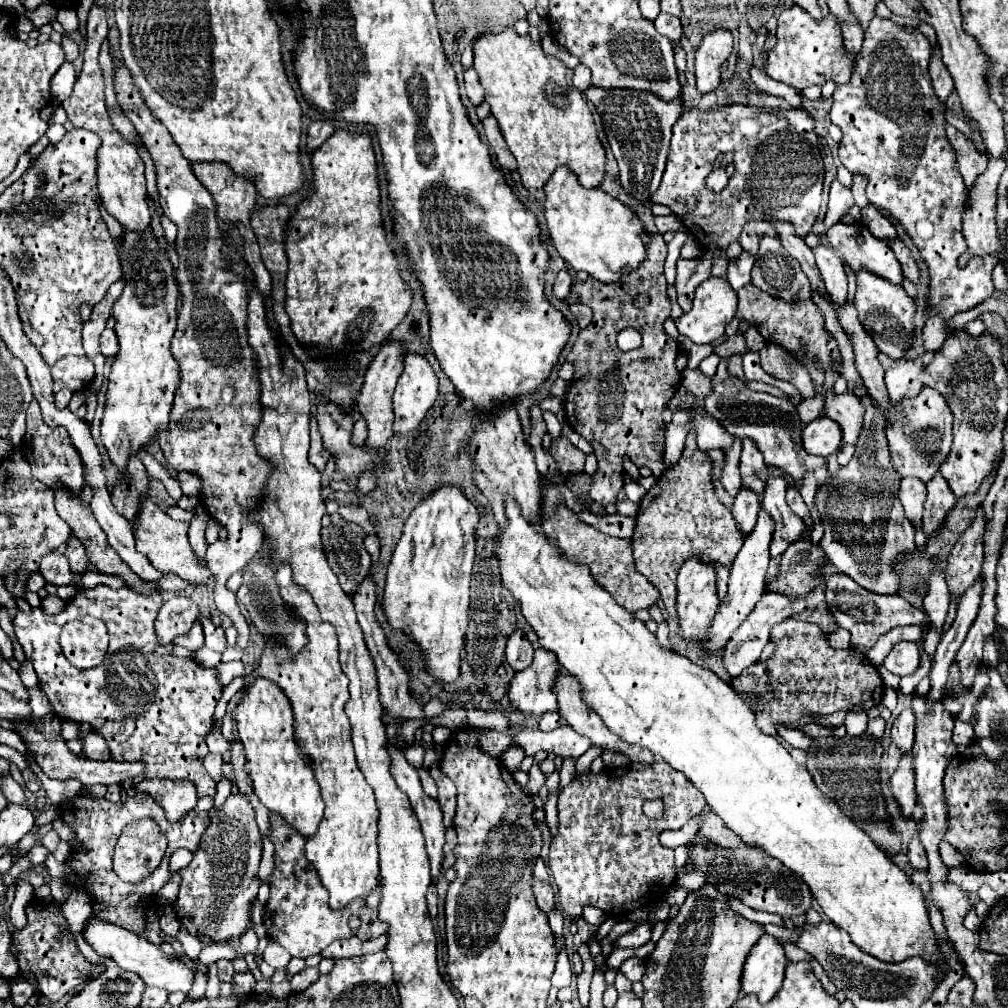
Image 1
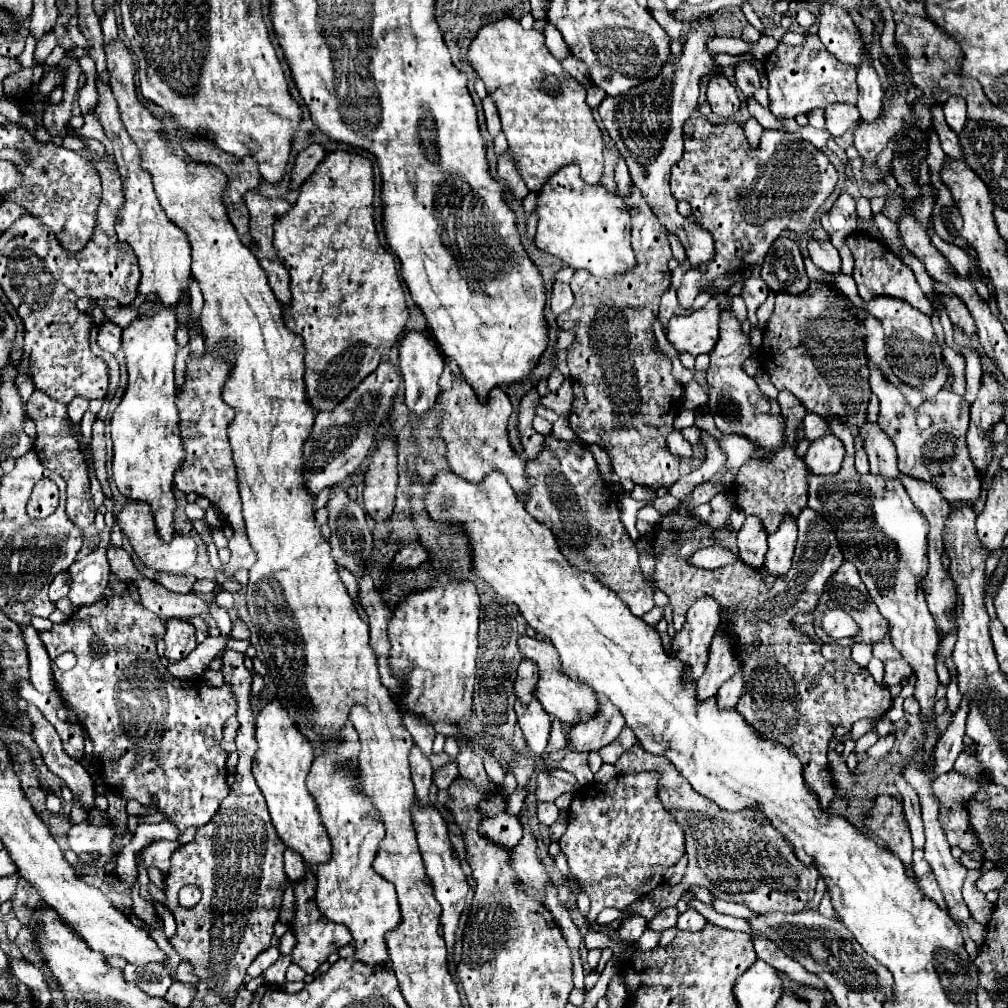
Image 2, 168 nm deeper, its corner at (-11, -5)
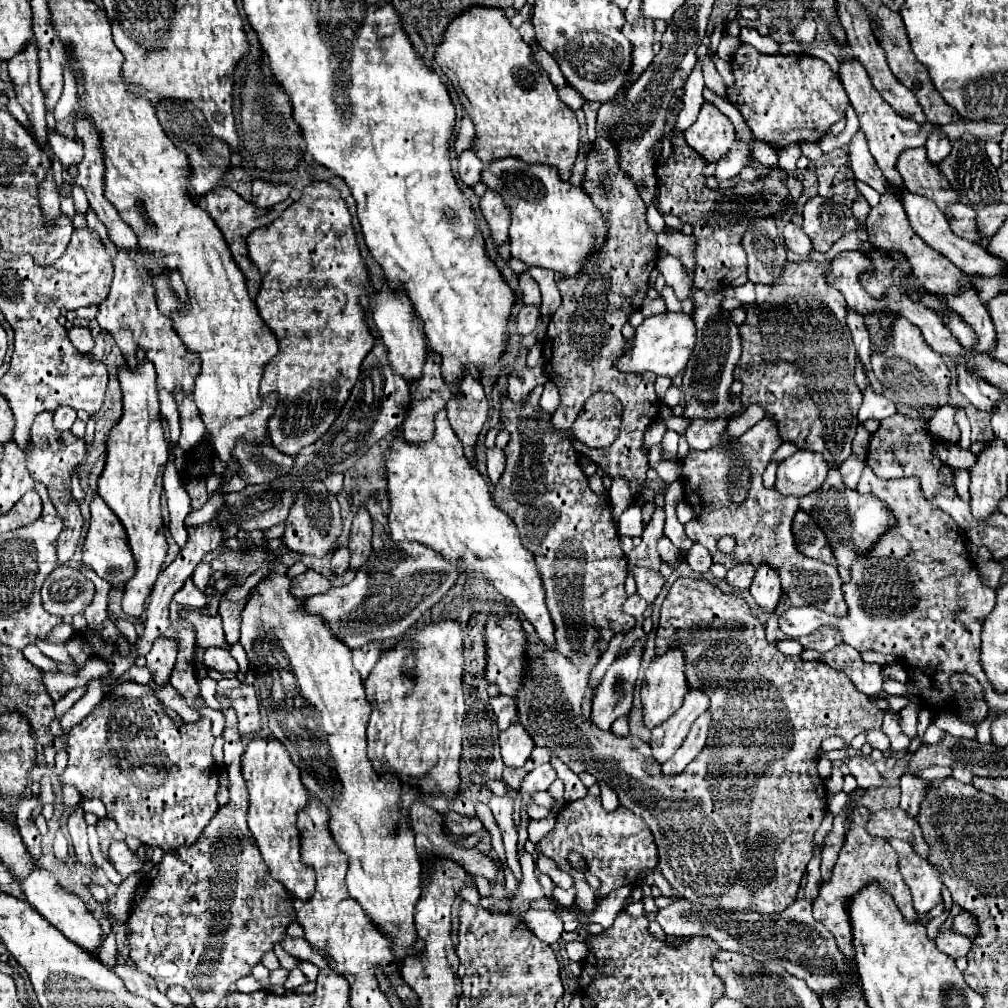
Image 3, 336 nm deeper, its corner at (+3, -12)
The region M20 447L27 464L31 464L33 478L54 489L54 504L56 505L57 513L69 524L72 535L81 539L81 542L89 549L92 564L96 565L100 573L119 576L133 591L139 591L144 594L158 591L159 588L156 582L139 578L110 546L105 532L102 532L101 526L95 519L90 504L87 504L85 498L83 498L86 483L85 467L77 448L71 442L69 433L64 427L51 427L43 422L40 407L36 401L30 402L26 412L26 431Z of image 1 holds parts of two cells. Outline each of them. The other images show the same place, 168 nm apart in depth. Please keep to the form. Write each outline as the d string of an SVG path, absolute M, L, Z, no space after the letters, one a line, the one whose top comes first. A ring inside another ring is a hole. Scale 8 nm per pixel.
M36 401L30 402L26 412L26 431L20 447L27 464L31 464L33 478L48 485L48 487L54 486L54 483L62 483L62 485L68 487L70 492L84 492L85 467L77 448L71 442L69 433L64 427L51 427L43 422L40 407Z
M54 483L52 486L54 489L56 510L59 516L66 520L67 524L71 527L72 535L81 539L81 542L85 544L85 547L89 549L89 554L92 556L92 564L100 570L100 573L115 575L120 577L128 587L133 591L139 591L140 593L150 593L158 591L158 585L156 582L145 581L139 578L135 572L133 572L123 560L118 556L117 552L110 546L109 541L106 539L105 532L102 532L101 526L99 526L93 510L90 504L85 502L82 493L70 492L68 487L62 485L62 483Z

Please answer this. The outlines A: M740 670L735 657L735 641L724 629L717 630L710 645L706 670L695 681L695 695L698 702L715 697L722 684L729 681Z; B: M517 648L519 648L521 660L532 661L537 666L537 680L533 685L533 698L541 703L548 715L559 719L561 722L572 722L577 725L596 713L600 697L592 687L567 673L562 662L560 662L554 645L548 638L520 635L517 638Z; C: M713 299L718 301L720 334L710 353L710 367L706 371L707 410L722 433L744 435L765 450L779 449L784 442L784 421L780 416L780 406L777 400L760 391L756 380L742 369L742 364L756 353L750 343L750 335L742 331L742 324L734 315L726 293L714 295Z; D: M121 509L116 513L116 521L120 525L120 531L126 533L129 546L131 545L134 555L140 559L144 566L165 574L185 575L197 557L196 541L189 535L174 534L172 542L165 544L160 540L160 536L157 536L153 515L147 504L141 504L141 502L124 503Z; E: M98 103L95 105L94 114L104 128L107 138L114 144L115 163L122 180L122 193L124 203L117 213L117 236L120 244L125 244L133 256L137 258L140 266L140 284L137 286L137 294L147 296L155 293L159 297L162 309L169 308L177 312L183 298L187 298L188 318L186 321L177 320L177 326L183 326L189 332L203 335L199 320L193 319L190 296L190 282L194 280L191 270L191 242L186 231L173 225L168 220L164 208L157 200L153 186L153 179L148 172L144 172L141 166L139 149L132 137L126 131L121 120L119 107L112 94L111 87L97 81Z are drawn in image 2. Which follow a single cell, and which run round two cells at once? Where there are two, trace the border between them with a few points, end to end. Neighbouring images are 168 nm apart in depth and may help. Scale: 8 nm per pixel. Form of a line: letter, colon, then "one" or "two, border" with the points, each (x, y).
A: one
B: one
C: one
D: one
E: one

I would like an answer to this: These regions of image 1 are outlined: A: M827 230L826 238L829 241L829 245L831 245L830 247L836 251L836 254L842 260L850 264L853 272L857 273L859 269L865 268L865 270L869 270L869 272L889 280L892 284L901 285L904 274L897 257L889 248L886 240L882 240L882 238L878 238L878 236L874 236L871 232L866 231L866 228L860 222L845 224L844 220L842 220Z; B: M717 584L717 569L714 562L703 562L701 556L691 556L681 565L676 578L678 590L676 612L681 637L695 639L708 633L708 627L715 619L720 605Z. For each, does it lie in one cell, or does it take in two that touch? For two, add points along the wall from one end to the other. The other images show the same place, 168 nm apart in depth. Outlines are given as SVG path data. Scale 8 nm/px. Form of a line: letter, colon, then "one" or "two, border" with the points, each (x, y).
A: one
B: one

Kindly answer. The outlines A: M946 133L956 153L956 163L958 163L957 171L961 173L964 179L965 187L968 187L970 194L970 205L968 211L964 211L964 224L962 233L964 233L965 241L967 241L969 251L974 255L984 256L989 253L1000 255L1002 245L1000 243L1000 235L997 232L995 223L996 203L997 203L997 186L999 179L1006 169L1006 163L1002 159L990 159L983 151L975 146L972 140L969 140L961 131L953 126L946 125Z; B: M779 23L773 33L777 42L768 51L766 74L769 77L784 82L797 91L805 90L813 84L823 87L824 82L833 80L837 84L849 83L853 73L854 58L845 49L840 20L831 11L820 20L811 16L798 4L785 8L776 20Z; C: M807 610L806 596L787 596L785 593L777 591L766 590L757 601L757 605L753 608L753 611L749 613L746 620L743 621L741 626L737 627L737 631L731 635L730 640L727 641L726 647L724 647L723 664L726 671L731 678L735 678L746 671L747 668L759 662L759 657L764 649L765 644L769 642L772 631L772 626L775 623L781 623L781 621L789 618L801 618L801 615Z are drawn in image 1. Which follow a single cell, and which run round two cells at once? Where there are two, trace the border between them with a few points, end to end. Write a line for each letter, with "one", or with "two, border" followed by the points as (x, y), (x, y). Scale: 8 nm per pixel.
A: two, border (989, 158), (987, 167), (976, 178), (975, 183), (969, 190)
B: one
C: one

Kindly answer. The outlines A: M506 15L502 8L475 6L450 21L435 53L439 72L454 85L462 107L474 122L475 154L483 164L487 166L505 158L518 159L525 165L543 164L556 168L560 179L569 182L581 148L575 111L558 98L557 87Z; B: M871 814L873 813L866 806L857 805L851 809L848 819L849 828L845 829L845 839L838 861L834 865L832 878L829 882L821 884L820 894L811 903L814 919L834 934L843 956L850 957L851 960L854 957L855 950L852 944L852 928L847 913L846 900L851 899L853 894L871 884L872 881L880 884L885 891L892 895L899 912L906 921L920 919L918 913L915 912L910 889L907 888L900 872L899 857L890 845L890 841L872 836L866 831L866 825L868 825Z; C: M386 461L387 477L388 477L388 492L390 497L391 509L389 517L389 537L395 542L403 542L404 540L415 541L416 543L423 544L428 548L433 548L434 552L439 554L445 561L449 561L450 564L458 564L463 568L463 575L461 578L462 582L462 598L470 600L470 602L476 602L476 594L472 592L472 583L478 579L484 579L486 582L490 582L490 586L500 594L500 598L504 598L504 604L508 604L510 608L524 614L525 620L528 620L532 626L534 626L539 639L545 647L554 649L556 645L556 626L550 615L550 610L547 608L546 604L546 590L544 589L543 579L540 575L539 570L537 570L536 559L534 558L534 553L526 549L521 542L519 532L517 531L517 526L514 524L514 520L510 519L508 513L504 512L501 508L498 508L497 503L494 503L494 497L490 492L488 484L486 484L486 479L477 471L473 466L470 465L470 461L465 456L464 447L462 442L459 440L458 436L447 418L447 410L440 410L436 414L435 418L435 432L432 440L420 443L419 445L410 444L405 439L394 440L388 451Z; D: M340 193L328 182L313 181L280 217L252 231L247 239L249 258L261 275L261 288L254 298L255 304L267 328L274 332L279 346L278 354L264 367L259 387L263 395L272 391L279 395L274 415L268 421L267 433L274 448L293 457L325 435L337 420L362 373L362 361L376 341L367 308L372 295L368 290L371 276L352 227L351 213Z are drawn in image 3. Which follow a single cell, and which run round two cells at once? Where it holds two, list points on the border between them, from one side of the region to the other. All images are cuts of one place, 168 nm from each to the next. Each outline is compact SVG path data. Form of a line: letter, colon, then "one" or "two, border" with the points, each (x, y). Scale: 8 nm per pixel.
A: one
B: one
C: one
D: one

